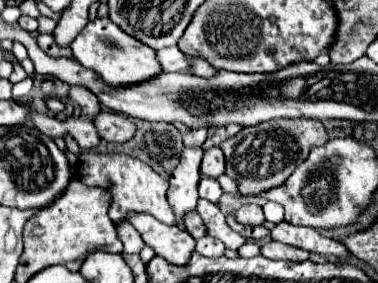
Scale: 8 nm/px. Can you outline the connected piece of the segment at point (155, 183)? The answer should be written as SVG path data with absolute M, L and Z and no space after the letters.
M82 151L80 163L84 163L84 165L78 165L78 173L80 173L82 183L102 187L112 193L110 219L116 225L120 225L122 221L128 221L128 213L148 213L166 225L176 225L174 211L166 199L168 181L164 177L160 177L158 173L154 173L144 163L140 163L138 159L128 157L128 155L120 155L120 153L98 155L98 153L90 153L90 151Z

